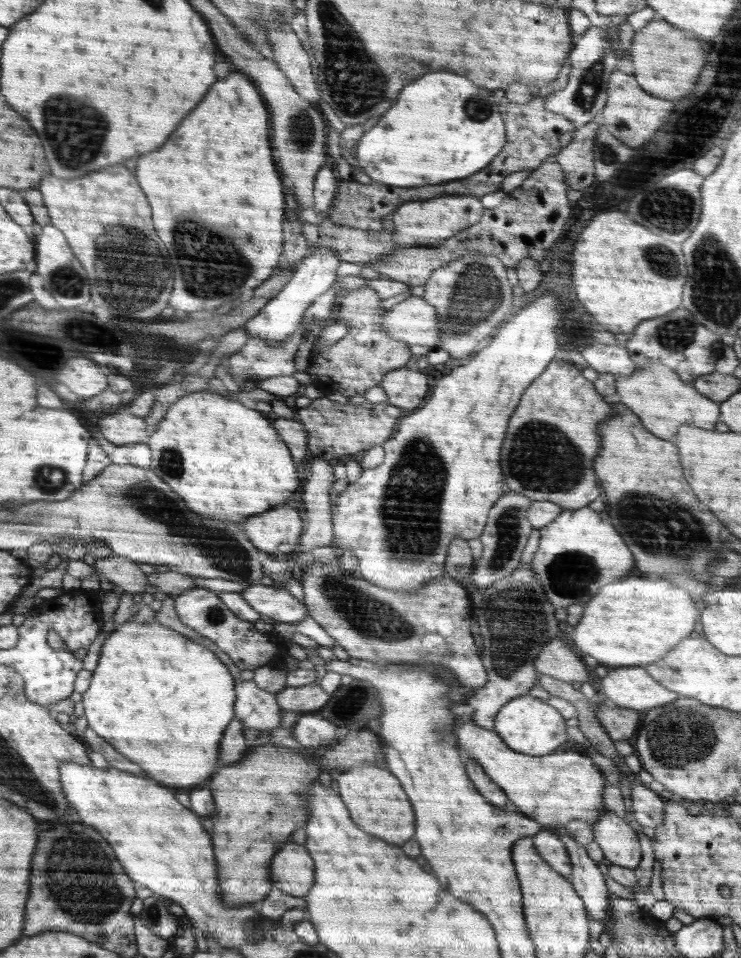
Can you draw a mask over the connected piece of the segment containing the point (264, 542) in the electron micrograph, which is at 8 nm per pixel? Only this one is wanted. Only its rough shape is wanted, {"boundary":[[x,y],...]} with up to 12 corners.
{"boundary":[[286,504],[250,516],[244,528],[259,551],[282,560],[303,533]]}

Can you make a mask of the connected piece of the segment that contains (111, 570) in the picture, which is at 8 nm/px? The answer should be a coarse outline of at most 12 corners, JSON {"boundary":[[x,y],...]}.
{"boundary":[[111,556],[95,565],[126,593],[144,593],[149,575],[128,557]]}

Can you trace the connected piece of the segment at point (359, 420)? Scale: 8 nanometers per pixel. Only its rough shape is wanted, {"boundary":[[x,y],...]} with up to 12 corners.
{"boundary":[[317,398],[296,411],[314,457],[366,451],[407,412]]}

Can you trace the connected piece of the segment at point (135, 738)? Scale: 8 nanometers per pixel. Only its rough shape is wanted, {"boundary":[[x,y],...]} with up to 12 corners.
{"boundary":[[132,620],[106,639],[89,726],[166,786],[214,778],[237,680]]}

